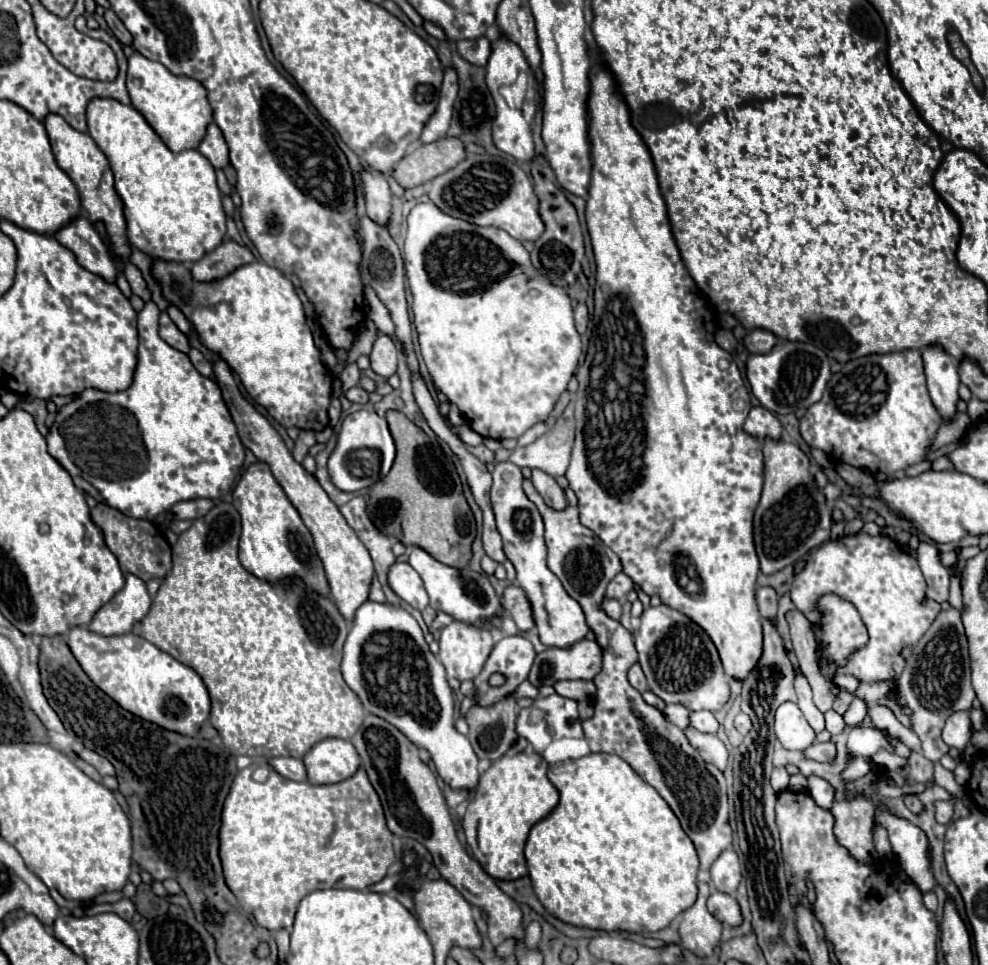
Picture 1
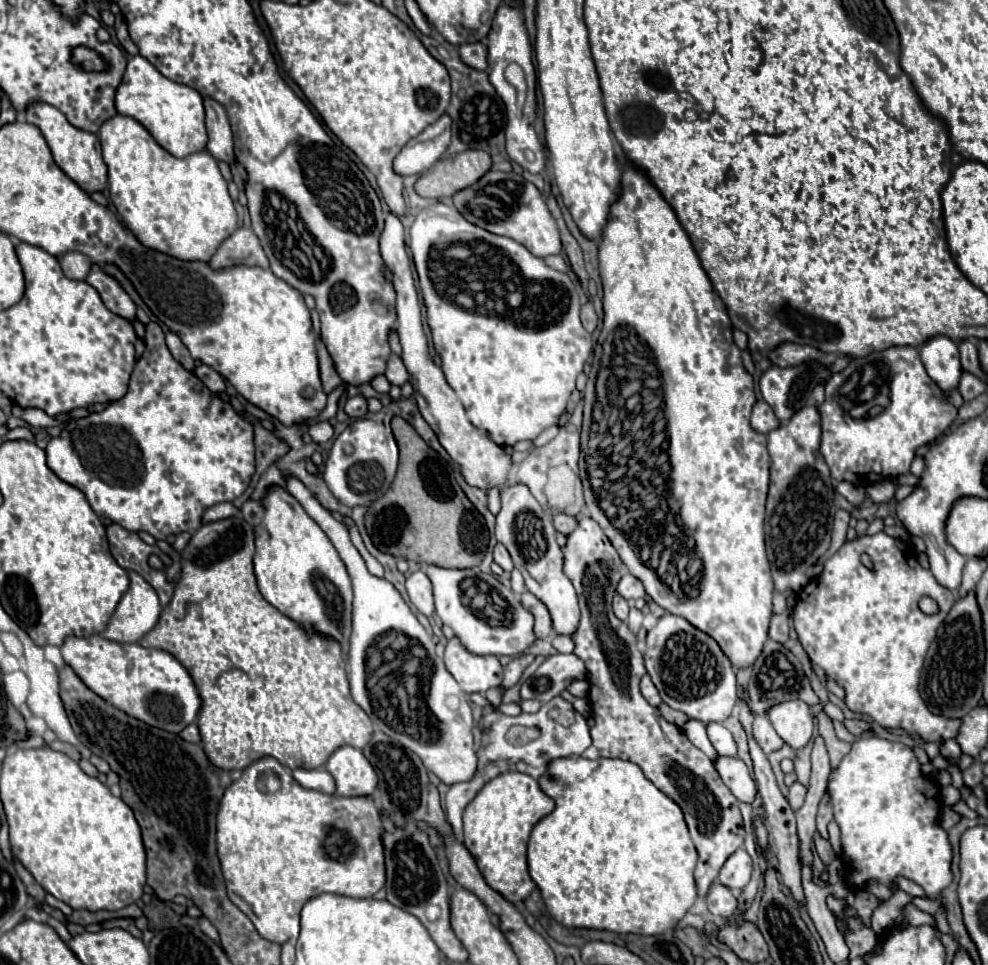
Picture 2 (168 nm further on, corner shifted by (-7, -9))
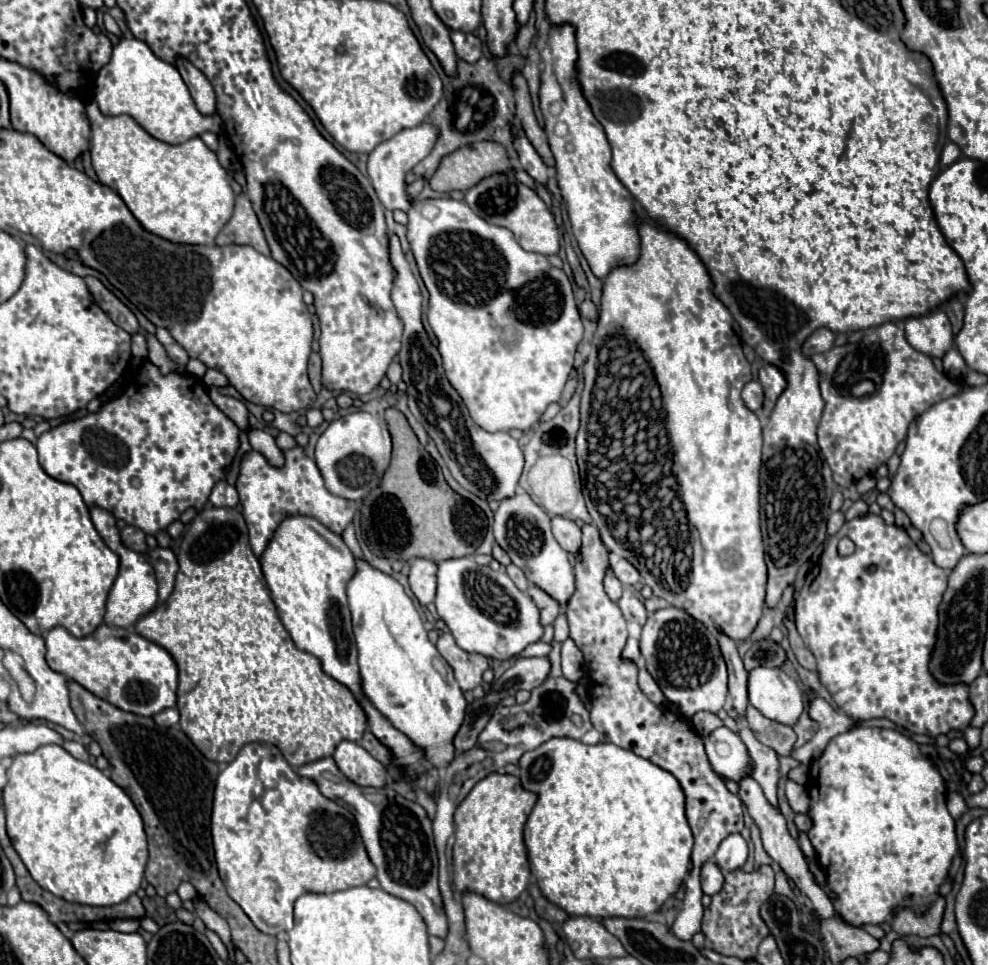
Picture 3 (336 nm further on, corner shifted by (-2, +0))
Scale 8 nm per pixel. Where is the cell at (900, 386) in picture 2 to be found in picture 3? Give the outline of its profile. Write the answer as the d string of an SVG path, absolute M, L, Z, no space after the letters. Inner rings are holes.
M884 323L880 327L868 329L858 343L844 343L832 347L826 353L814 355L812 359L818 367L820 389L826 401L822 421L818 425L818 443L822 455L826 457L834 473L834 481L840 487L850 487L864 475L876 473L876 469L894 455L898 443L904 441L908 423L916 419L916 415L922 415L932 403L948 399L962 389L960 381L954 381L952 377L936 369L932 357L916 351L906 341L902 325L896 323Z

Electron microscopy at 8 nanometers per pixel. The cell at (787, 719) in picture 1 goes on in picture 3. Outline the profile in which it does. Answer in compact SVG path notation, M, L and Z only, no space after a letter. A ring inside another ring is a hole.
M756 667L748 673L748 701L764 717L794 725L804 711L804 693L780 667Z

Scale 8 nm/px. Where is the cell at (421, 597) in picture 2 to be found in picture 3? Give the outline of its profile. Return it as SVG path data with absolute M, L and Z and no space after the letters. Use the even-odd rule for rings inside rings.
M414 559L410 569L410 589L420 601L420 605L428 605L436 597L436 563L430 559Z

